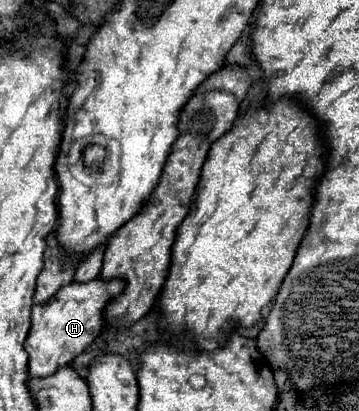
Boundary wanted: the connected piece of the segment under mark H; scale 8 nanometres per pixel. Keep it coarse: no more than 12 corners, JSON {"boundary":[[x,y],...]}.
{"boundary":[[125,280],[71,282],[33,306],[29,376],[49,376],[105,328]]}

